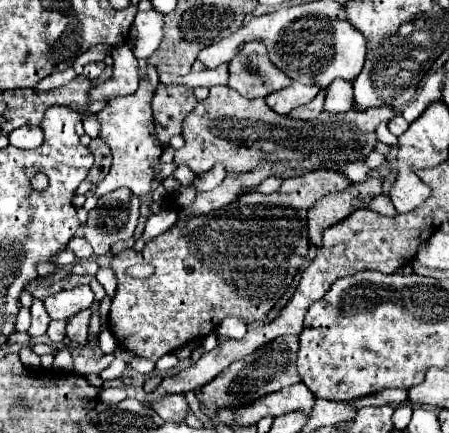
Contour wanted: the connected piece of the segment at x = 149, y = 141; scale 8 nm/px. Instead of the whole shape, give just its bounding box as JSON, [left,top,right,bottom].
[94,79,162,199]

